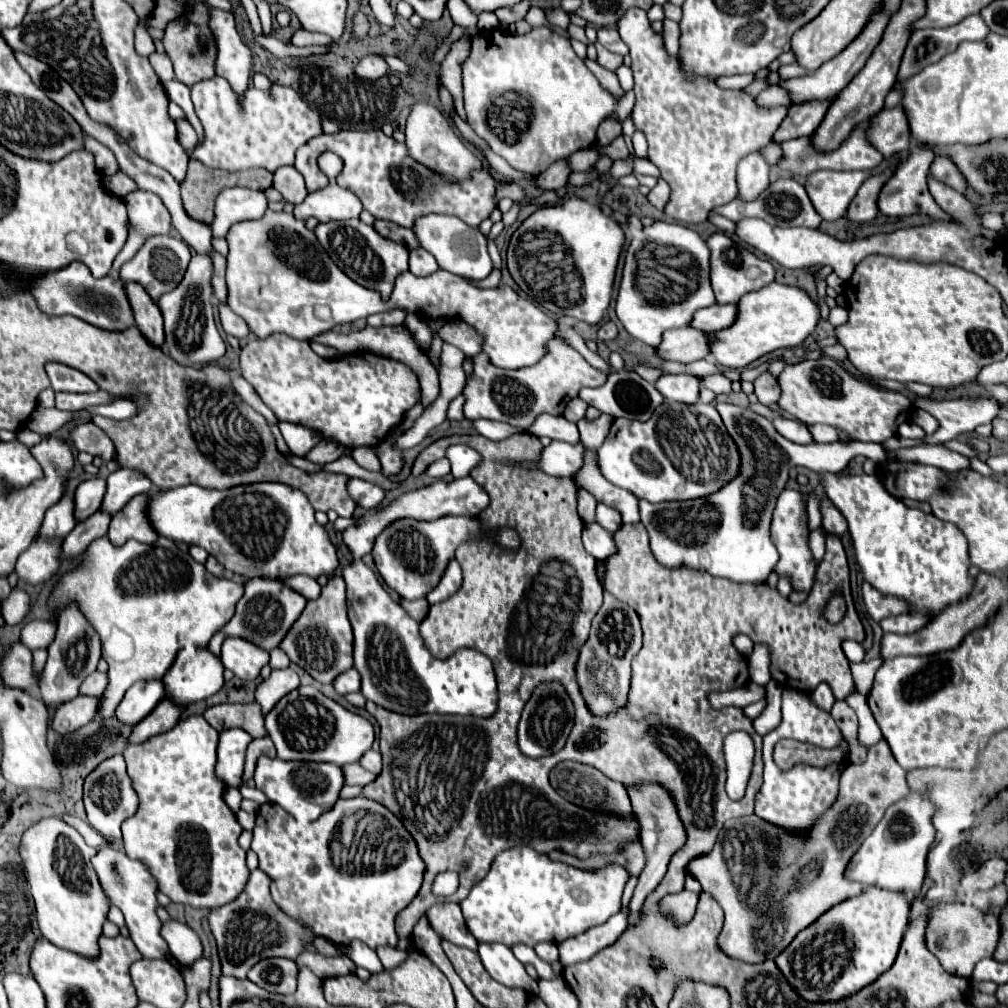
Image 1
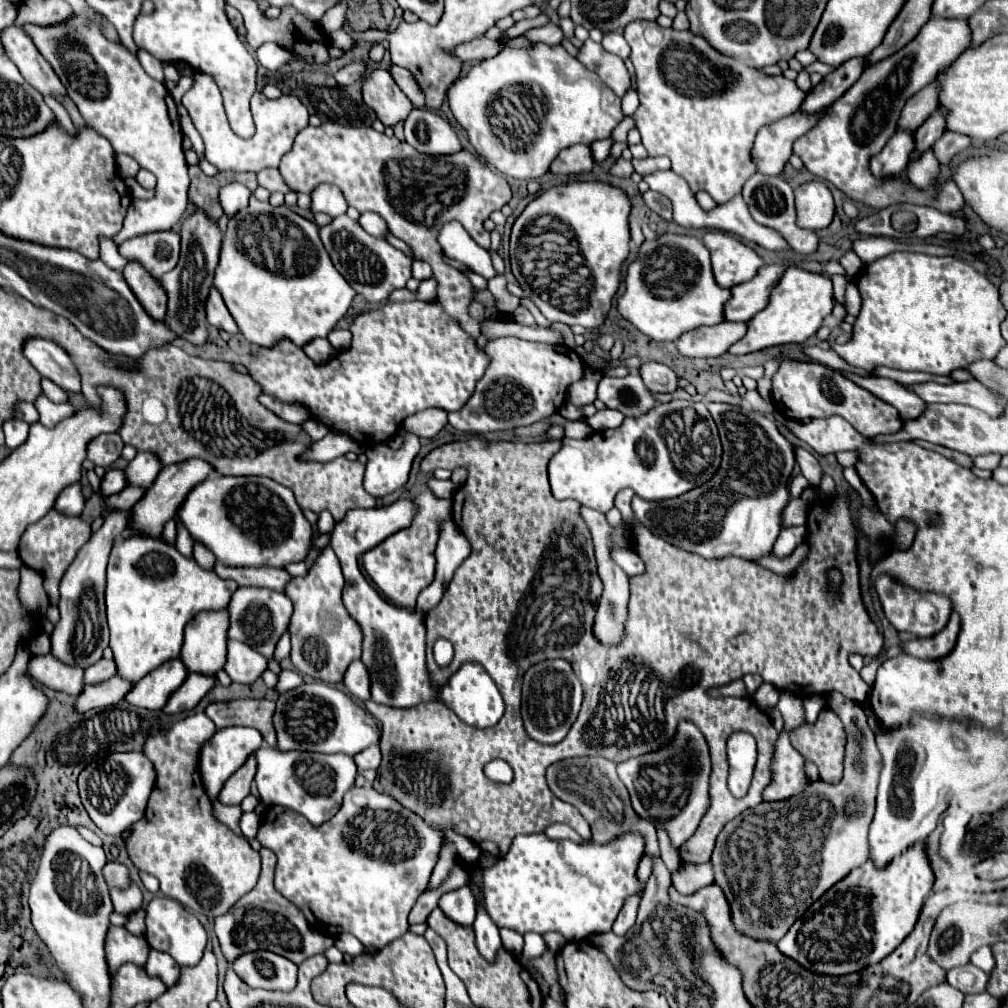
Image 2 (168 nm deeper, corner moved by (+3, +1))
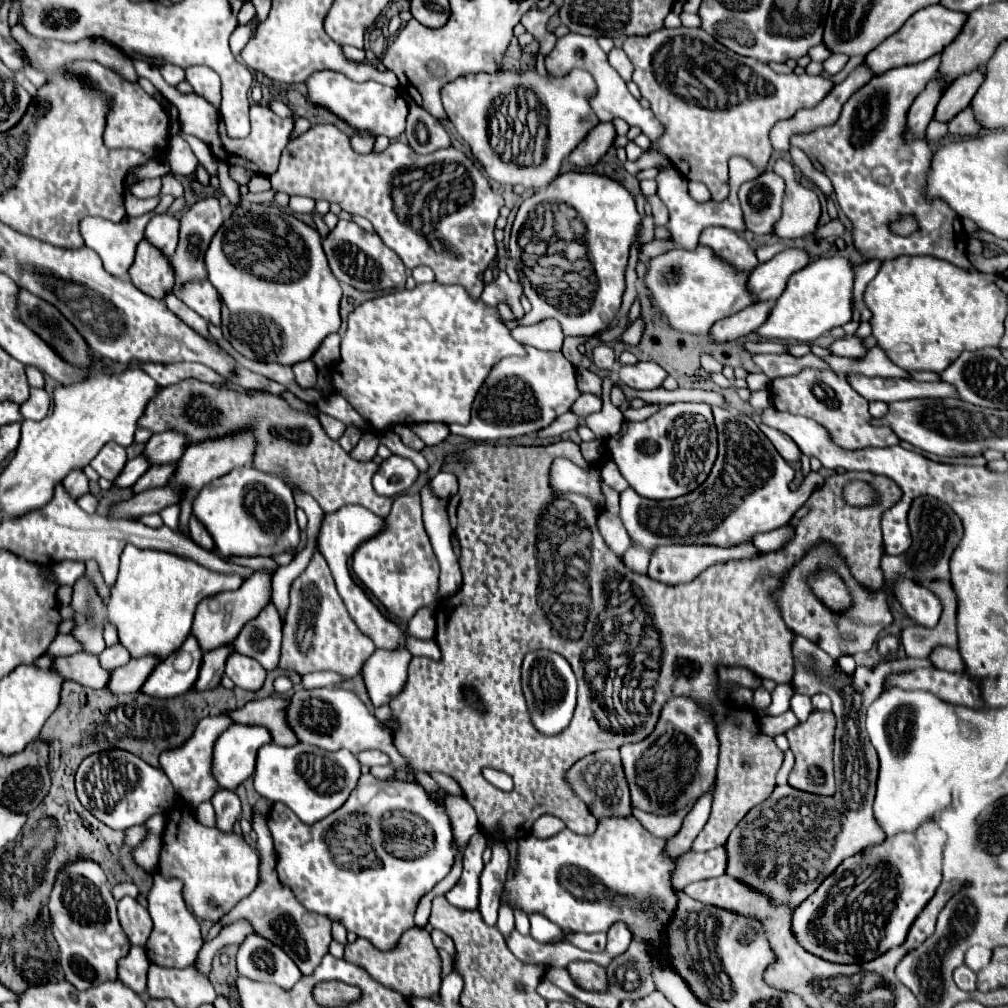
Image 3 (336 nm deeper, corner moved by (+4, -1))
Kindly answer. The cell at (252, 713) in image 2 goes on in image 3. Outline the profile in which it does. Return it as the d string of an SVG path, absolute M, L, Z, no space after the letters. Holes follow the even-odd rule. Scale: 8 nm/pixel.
M264 698L248 702L240 710L224 710L224 716L230 716L236 724L258 724L266 726L272 734L272 742L278 746L294 746L298 740L294 740L294 732L286 728L284 722L284 710L288 700L286 698Z

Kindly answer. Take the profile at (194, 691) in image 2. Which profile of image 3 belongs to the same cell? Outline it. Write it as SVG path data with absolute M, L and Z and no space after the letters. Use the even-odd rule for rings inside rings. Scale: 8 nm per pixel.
M228 644L226 648L218 648L214 652L206 652L206 656L202 658L202 666L200 666L200 674L198 680L194 684L194 690L202 692L202 690L212 690L220 684L222 676L224 676L224 662L226 656L232 652L232 644Z

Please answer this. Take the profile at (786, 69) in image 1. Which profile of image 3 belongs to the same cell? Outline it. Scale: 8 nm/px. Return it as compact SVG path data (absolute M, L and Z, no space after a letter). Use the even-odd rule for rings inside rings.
M830 56L830 58L824 60L822 64L824 64L824 70L826 70L828 74L838 74L838 72L844 68L846 62L848 62L848 56Z

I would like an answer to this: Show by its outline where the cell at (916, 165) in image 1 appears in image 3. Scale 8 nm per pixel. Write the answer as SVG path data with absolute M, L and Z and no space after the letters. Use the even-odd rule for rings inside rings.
M974 70L966 76L960 76L960 80L954 80L952 86L948 86L948 90L942 94L942 98L936 106L936 112L934 112L934 120L948 122L958 112L962 112L970 104L970 100L974 98L980 82L982 82L980 70Z

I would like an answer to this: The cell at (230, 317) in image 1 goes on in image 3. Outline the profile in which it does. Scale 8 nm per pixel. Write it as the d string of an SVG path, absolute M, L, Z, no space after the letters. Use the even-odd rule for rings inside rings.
M208 280L204 282L194 282L194 284L186 284L186 288L178 288L174 286L174 294L186 304L190 306L194 312L198 312L204 320L208 320L214 326L220 326L220 296L216 292L216 288L212 288L212 284Z

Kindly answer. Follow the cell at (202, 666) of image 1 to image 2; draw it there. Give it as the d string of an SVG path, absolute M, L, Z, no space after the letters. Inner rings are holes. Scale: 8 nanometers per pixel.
M227 608L199 612L185 626L181 658L189 672L215 674L223 668L227 656Z

